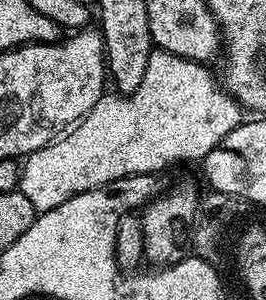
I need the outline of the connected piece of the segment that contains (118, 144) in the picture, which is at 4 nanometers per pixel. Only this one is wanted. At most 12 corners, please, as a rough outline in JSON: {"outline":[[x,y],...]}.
{"outline":[[153,50],[138,90],[101,96],[26,157],[37,213],[242,122],[203,63]]}

